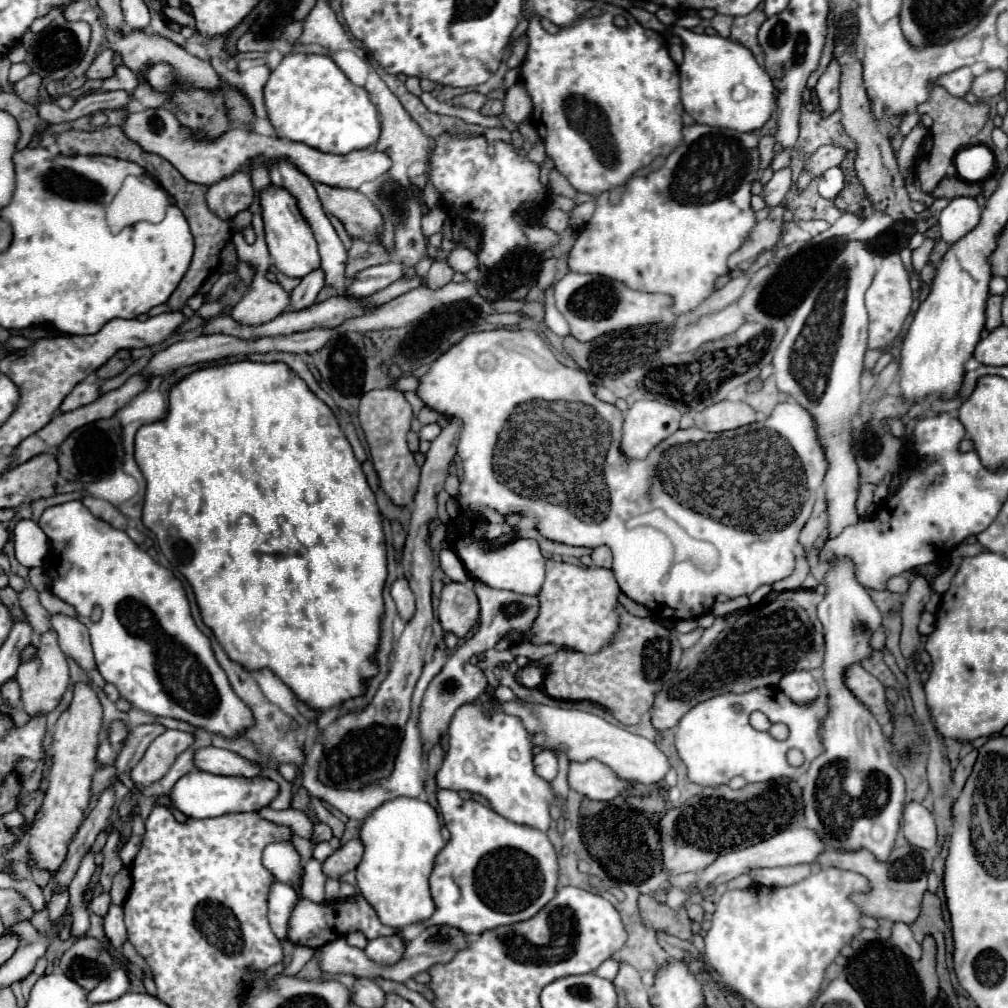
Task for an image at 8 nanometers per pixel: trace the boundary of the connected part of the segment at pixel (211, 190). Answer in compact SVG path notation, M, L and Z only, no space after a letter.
M238 171L216 185L208 187L206 203L212 213L216 213L220 219L230 221L236 213L250 207L254 201L254 189L250 181L250 173Z

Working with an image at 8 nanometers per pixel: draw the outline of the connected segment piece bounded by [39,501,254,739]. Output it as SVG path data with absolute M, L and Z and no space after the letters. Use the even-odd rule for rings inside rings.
M68 501L47 508L39 526L50 540L49 554L54 554L45 559L48 563L45 571L52 577L50 593L72 605L78 613L78 621L88 627L96 667L104 681L114 683L120 697L134 709L180 719L226 739L244 735L246 727L254 723L254 719L250 719L250 709L242 703L242 699L238 699L238 695L234 695L226 673L218 667L210 639L196 627L182 581L142 551L122 529L110 527L110 523L94 517L82 501ZM94 605L102 609L100 621L90 619Z

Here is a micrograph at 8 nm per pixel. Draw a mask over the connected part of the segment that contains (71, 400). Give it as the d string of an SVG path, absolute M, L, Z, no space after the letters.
M82 381L82 383L78 383L78 385L72 389L72 393L64 399L64 403L60 405L60 411L74 411L74 409L78 409L78 407L82 407L82 405L92 403L94 399L98 399L98 395L100 395L98 383Z

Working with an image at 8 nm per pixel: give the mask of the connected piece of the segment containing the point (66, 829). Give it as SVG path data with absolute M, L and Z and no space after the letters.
M78 683L74 689L74 699L70 707L62 713L62 717L56 723L54 743L52 743L52 749L54 749L52 767L46 775L48 789L40 805L40 811L34 823L24 827L24 835L18 837L18 841L12 847L8 847L10 851L16 845L24 845L24 849L28 851L30 859L38 869L44 869L50 873L58 871L58 867L66 857L68 843L72 841L74 833L84 821L84 811L90 799L92 775L98 767L96 749L100 743L100 731L102 731L102 705L96 693L86 683Z

